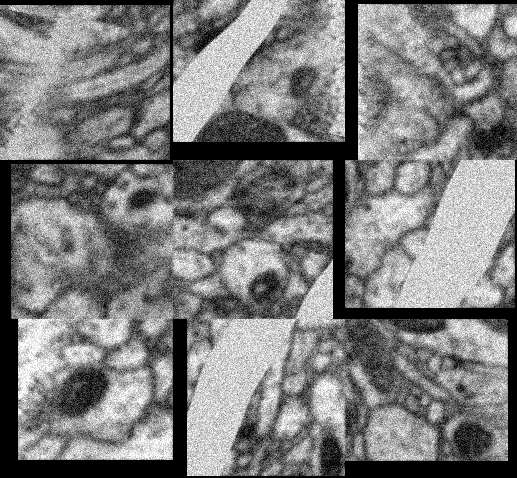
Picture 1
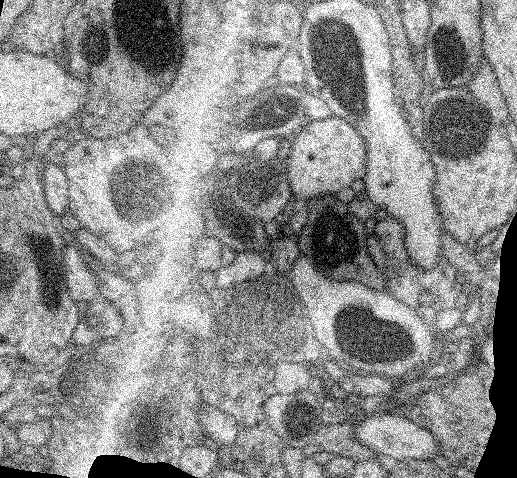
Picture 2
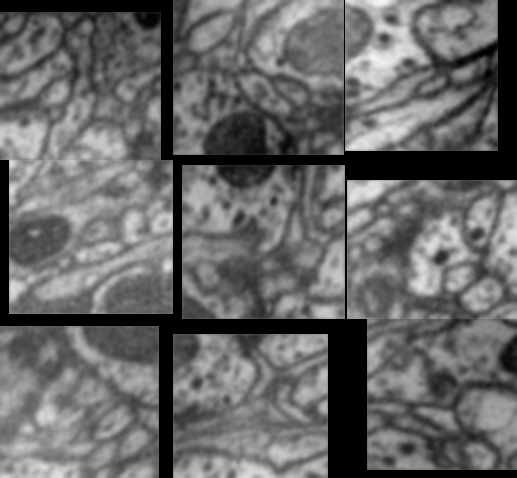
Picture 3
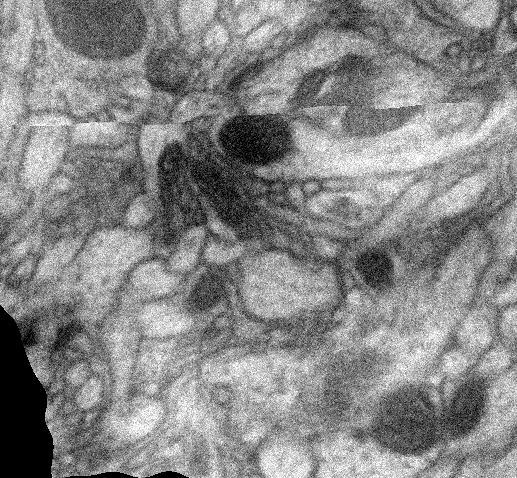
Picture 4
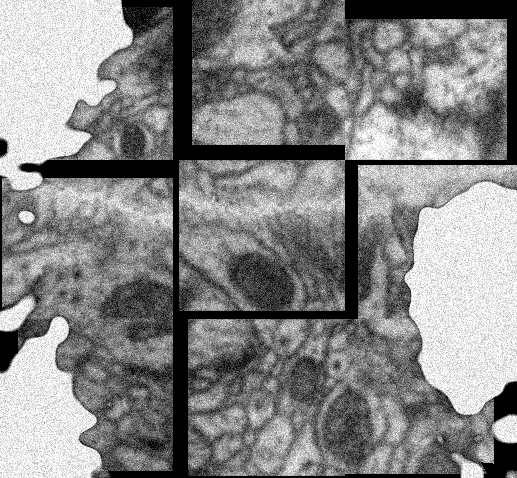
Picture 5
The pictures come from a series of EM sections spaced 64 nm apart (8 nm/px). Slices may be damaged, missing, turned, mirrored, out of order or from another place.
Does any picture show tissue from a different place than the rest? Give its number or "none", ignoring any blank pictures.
3

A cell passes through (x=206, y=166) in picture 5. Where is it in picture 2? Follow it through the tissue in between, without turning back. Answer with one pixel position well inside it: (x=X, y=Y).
(x=327, y=154)

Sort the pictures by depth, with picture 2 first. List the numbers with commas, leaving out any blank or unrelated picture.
2, 1, 4, 5

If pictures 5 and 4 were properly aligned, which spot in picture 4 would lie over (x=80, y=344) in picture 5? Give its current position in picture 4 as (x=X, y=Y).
(x=401, y=45)

